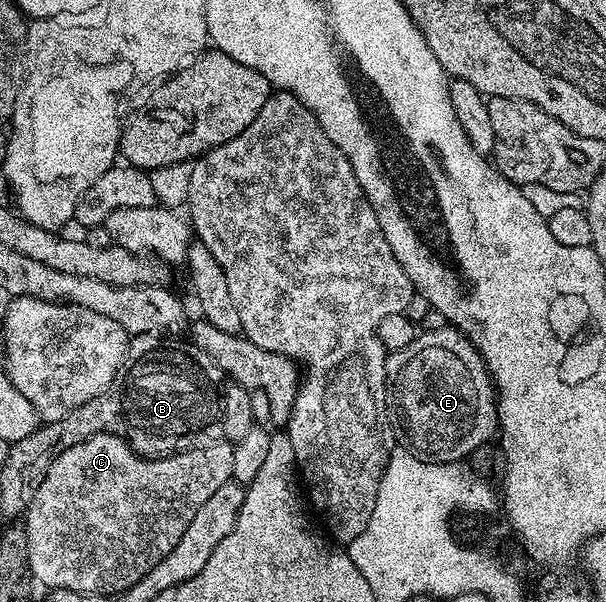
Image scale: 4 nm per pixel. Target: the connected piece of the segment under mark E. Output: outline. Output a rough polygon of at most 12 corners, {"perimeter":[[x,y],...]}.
{"perimeter":[[441,324],[386,356],[405,449],[462,462],[498,425],[486,361]]}

